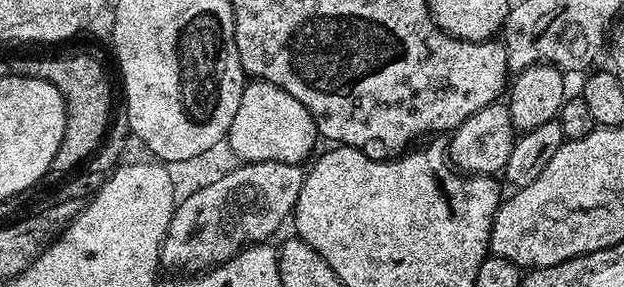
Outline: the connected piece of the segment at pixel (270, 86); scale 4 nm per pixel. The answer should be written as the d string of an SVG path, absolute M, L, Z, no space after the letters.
M264 79L245 82L242 101L238 101L238 113L234 113L234 121L230 121L226 136L226 147L228 143L237 160L246 163L282 161L303 164L316 139L316 123L302 101L294 101L286 89Z

